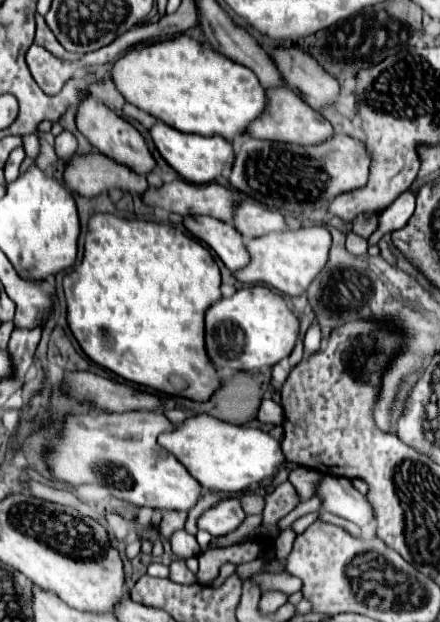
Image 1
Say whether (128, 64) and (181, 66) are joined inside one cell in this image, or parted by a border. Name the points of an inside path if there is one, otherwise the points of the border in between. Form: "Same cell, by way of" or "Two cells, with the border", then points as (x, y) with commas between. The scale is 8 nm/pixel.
Same cell, by way of (155, 67)

